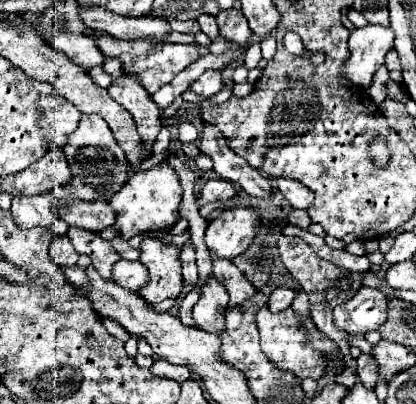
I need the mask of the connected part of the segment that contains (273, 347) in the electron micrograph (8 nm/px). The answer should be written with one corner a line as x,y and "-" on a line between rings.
262,307
256,317
260,337
262,337
262,351
270,357
270,361
286,371
292,371
298,379
320,379
326,375
326,357
322,353
316,353
312,345
308,345
308,335
304,329
300,329
300,321
296,321
296,315
292,309
286,309
282,313
272,313
268,307

